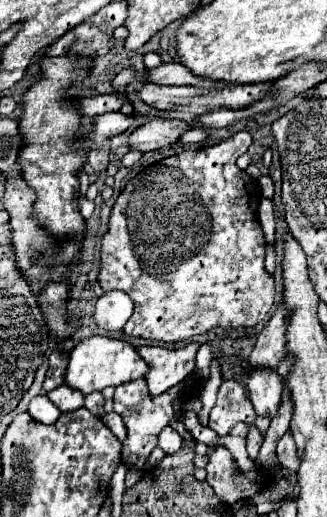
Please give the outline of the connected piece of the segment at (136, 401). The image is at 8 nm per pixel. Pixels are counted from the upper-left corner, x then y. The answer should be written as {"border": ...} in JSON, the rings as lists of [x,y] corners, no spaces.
{"border":[[[140,377],[140,381],[130,381],[128,385],[118,385],[116,393],[114,393],[114,411],[122,415],[122,421],[126,425],[126,439],[122,443],[122,463],[126,467],[134,467],[134,469],[142,469],[148,455],[154,451],[154,447],[158,445],[158,435],[160,431],[170,423],[170,419],[174,417],[174,409],[172,409],[172,401],[176,397],[192,397],[192,377],[188,377],[184,383],[172,387],[170,391],[152,397],[148,393],[146,381]]]}

